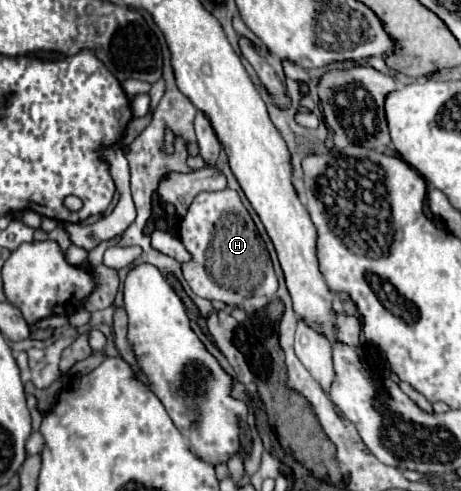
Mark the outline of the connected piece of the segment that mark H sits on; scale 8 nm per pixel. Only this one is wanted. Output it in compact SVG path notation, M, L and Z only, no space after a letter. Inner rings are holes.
M236 191L200 193L192 201L186 217L180 219L178 237L192 255L188 263L182 263L184 279L198 297L234 305L244 311L260 309L274 299L278 279L270 255Z

